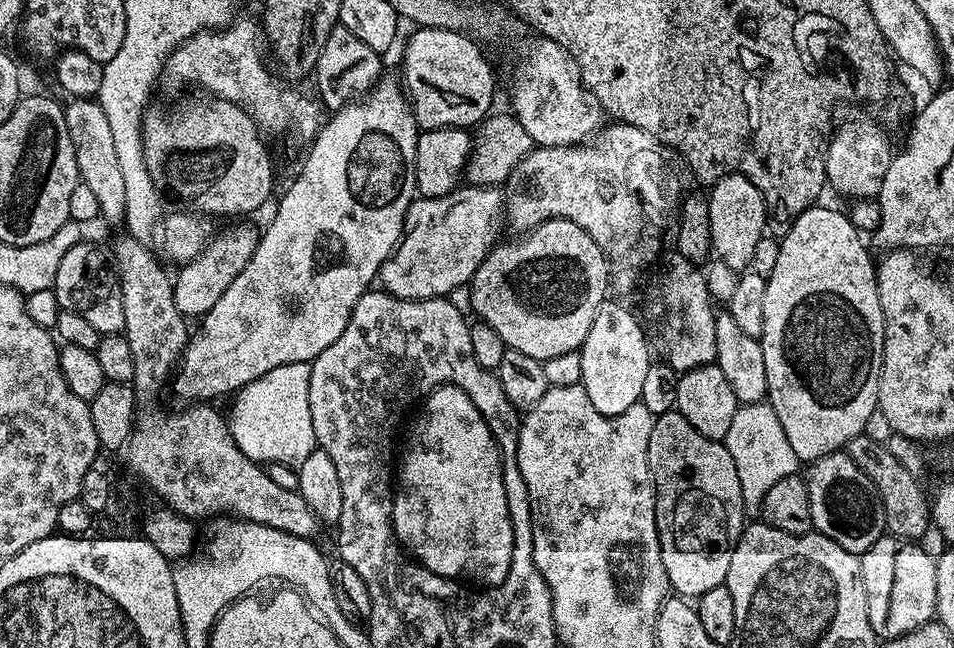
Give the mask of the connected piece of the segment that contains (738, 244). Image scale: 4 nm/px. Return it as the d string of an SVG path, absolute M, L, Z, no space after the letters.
M737 172L711 181L706 193L709 202L711 251L715 259L726 262L730 270L743 273L751 265L755 247L766 234L764 223L769 223L770 220L762 194L750 178Z

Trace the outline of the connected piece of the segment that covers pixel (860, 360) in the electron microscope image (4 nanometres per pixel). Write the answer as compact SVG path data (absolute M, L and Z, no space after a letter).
M813 206L796 217L791 224L787 225L785 236L780 240L780 253L774 270L767 276L768 285L762 302L762 334L759 342L762 346L762 359L766 362L766 386L768 394L767 403L772 405L774 414L778 414L778 422L782 422L782 430L786 430L786 439L790 441L797 461L811 462L822 458L831 452L841 451L855 436L865 435L868 423L872 416L877 415L878 409L878 378L882 370L882 350L884 349L884 315L880 305L880 295L876 289L876 264L874 256L868 253L864 245L865 237L857 230L847 215L835 212L832 208L820 208Z

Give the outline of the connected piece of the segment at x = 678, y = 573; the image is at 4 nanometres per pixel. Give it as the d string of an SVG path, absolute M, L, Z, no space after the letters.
M673 410L653 419L648 461L656 484L656 529L666 578L677 597L699 598L724 583L732 548L746 527L734 458L724 443L698 434L680 412Z

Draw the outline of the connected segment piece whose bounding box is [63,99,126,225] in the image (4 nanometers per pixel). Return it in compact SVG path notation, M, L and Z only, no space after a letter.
M69 99L67 103L63 105L66 130L70 130L70 142L74 142L74 158L78 162L80 183L90 186L92 193L98 197L102 220L119 225L126 214L126 182L122 178L118 157L114 154L114 141L106 114L102 114L102 106L95 99Z

